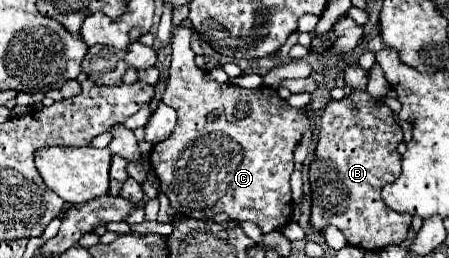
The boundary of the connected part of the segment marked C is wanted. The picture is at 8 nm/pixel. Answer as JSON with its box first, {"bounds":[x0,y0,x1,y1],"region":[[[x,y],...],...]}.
{"bounds":[151,25,309,233],"region":[[[179,25],[171,37],[173,61],[163,103],[177,111],[177,127],[167,141],[159,143],[151,151],[151,165],[159,175],[161,189],[169,197],[171,207],[183,217],[209,219],[217,213],[225,213],[233,221],[257,223],[263,233],[281,229],[291,219],[293,201],[289,177],[293,173],[295,143],[309,129],[309,119],[299,109],[287,105],[271,87],[241,89],[231,83],[213,81],[213,77],[193,61],[195,53],[189,47],[191,33],[191,27]]]}

